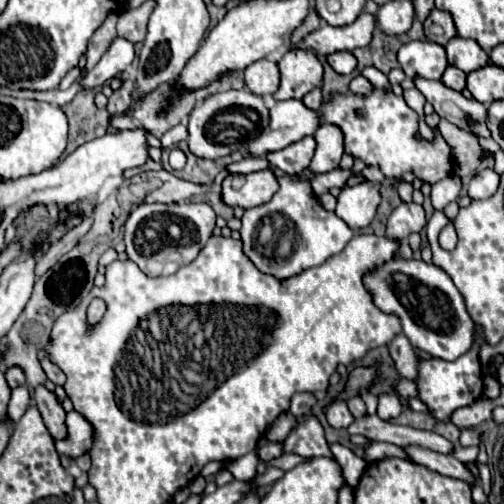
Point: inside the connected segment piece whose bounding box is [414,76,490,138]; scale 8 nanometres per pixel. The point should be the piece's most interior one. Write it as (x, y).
(469, 114)

